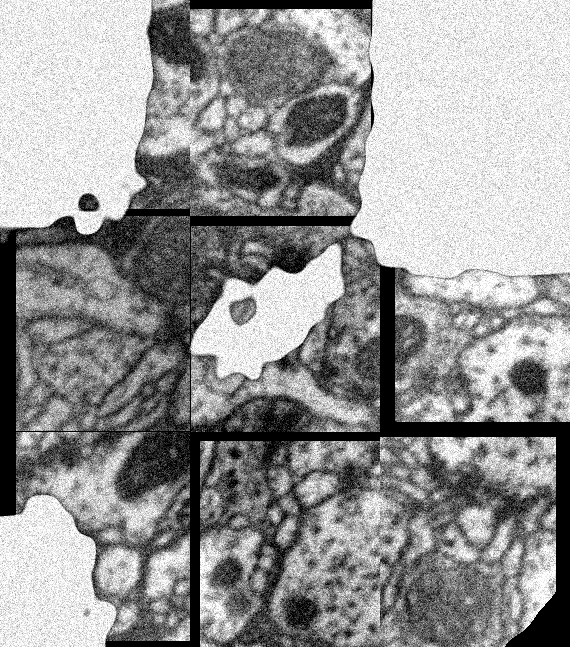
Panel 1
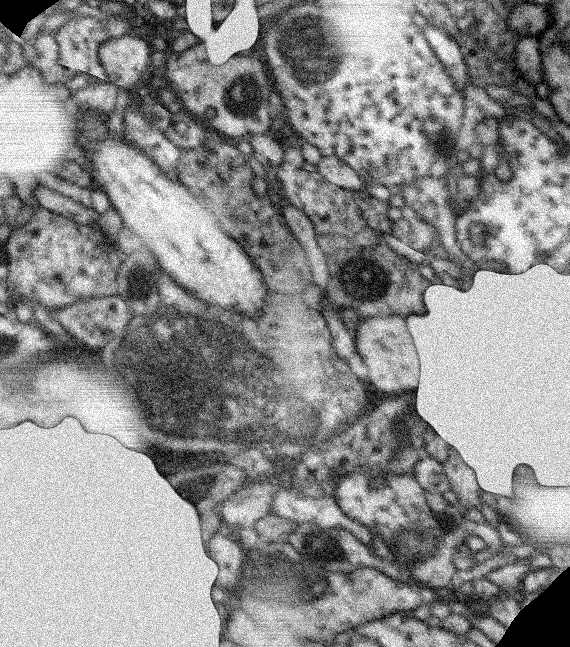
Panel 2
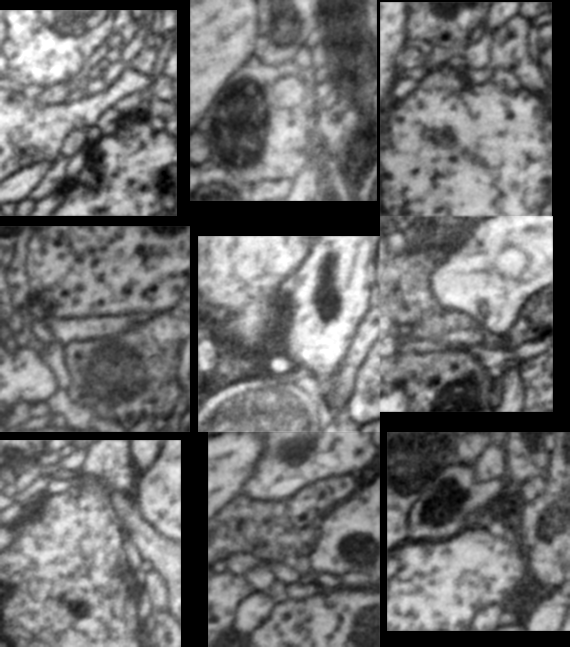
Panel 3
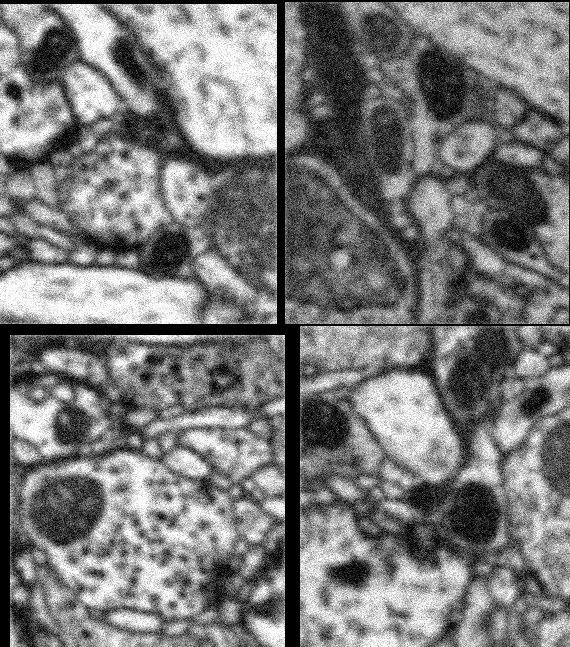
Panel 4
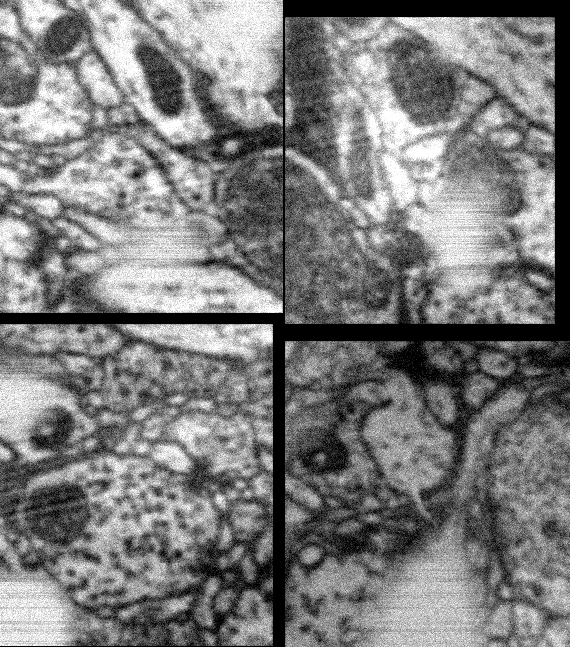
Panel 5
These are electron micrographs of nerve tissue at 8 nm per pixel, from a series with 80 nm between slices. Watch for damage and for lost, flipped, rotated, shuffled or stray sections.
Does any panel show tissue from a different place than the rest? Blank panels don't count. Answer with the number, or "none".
none

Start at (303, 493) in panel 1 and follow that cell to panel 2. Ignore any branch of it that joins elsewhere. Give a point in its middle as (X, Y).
(332, 170)

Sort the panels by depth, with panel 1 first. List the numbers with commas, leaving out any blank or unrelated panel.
1, 3, 5, 2, 4

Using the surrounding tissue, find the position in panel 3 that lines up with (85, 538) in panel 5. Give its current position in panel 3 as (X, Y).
(154, 244)

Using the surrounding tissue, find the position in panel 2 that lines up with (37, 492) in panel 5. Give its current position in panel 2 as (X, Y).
(285, 45)

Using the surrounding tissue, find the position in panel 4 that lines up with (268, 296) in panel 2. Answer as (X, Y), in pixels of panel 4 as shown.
(279, 344)

